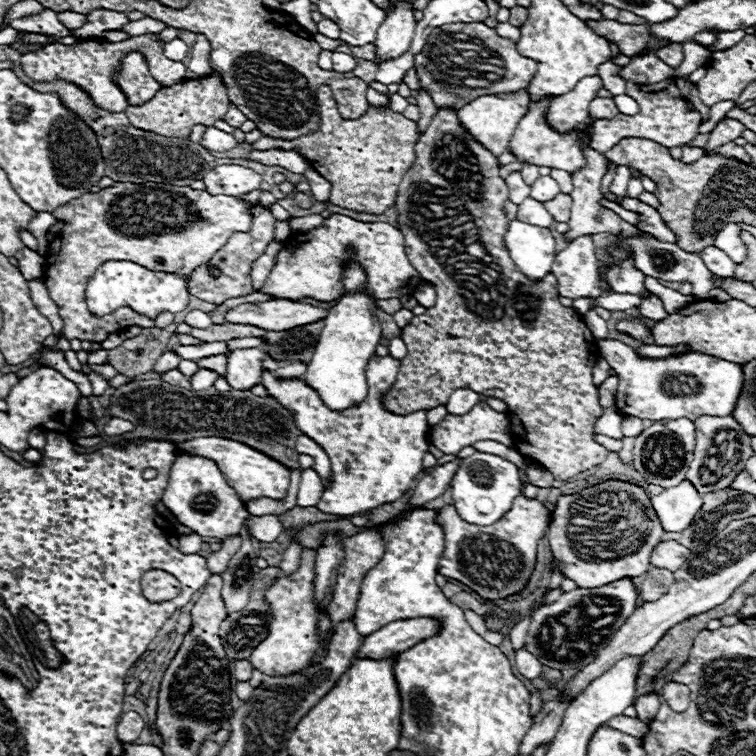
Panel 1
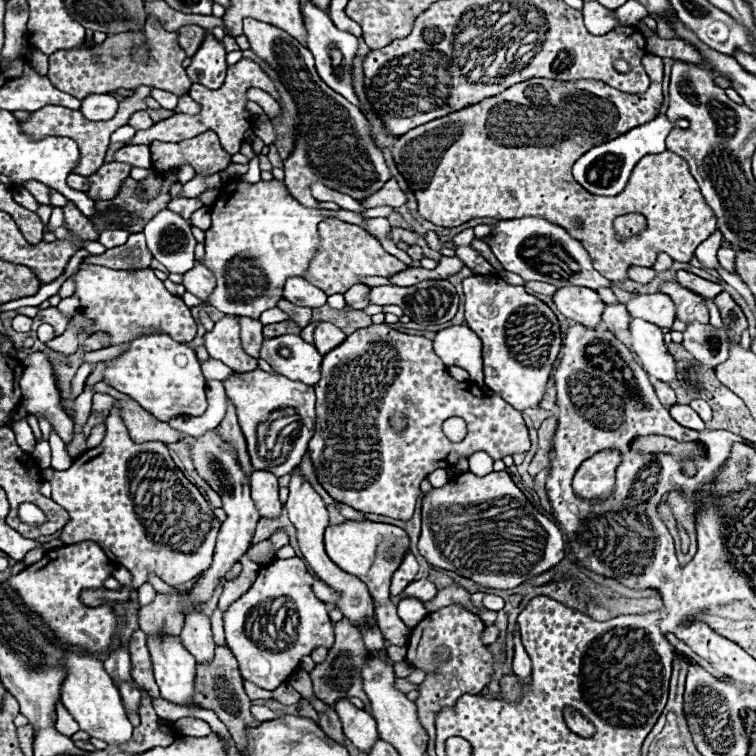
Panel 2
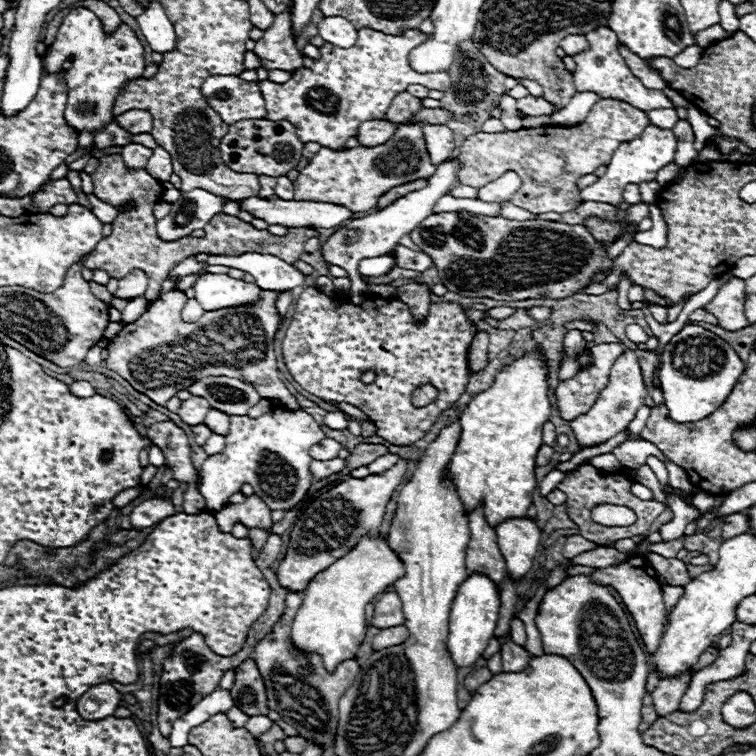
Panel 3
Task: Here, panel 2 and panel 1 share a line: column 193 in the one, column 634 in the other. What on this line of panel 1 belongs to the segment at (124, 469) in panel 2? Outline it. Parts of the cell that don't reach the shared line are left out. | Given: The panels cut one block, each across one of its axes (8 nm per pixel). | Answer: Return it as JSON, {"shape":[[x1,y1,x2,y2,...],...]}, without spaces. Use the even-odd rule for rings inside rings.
{"shape":[[606,480,582,492,560,496,546,536,554,560,562,560,566,566,566,578,572,578,580,588,600,588,622,578,644,576,652,566,650,556,662,540,664,528,656,510,652,510,646,488,622,480]]}

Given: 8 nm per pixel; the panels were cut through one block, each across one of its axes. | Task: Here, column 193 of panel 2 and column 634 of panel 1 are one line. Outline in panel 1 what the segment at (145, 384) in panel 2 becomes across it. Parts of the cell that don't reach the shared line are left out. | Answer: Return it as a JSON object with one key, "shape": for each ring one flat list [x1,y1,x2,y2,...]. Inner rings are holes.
{"shape":[[598,340,600,356,606,358,610,368,618,374,616,388,616,406,626,416,636,416,642,420,676,420,676,418,700,418,700,416,730,416,734,410,734,402,738,400,742,388,742,368,736,362,728,362,710,354,682,354,670,358,642,358,634,348,618,342,618,340]]}

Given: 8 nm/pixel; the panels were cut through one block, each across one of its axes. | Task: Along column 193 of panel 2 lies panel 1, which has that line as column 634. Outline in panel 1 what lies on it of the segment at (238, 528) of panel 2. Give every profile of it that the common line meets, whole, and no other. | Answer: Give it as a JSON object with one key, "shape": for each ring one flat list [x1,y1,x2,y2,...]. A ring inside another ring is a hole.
{"shape":[[678,418,668,422,656,422,636,438,632,460,636,470,642,474,646,482,670,488,686,480,686,472,694,458,694,446,696,446,696,426,692,420],[628,580,612,582,600,588,576,588,562,594,556,602,540,606,530,620,526,650,544,666,554,670,584,668,594,662,596,654,612,640,616,630,634,614,638,590]]}

